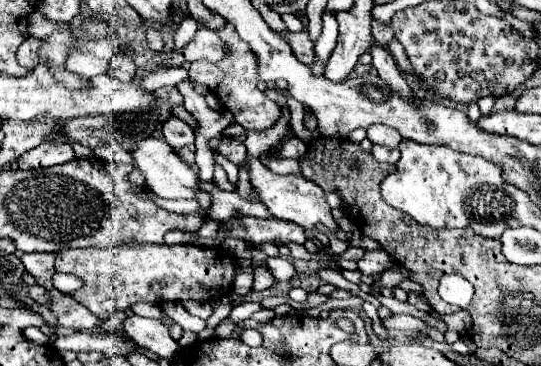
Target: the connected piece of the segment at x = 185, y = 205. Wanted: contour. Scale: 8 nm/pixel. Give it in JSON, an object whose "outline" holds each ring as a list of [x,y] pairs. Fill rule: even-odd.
{"outline":[[[154,196],[153,201],[155,201],[159,207],[169,212],[176,212],[179,214],[189,214],[195,212],[199,208],[199,204],[194,199],[168,200]]]}

